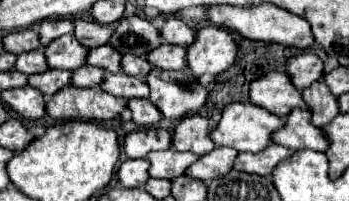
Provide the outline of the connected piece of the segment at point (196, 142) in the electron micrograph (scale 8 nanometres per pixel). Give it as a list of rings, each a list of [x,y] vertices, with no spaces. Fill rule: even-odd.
[[[202,115],[184,117],[172,131],[172,147],[178,151],[192,151],[198,155],[206,155],[214,149],[208,133],[214,127],[214,121]]]

